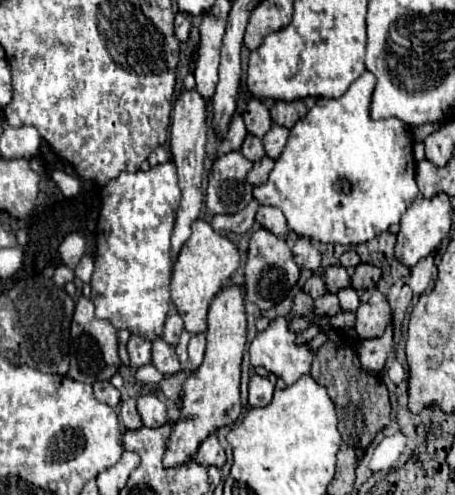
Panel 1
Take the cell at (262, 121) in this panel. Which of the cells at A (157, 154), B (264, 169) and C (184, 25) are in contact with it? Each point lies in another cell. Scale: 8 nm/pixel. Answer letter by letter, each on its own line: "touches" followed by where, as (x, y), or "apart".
A: apart
B: apart
C: apart

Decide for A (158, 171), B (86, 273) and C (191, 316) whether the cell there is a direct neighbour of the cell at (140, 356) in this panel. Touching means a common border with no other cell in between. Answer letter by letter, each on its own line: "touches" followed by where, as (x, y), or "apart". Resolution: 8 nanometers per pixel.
A: touches (142, 336)
B: apart
C: apart

